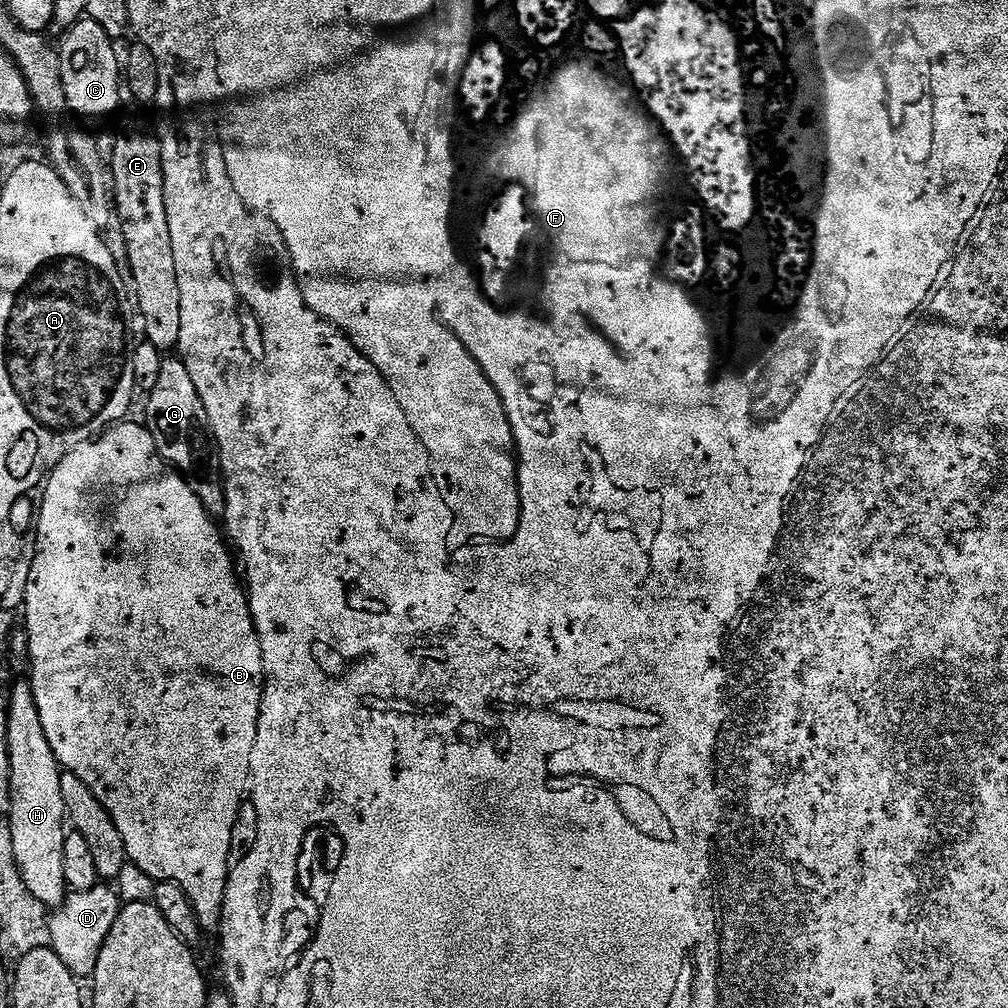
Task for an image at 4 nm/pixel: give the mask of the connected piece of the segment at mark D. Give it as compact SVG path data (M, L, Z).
M97 886L85 892L72 892L60 905L58 911L49 915L50 938L55 942L54 947L59 952L64 965L77 978L95 977L95 956L100 953L100 947L106 942L106 938L120 913L122 900L119 900L108 888L111 887Z

